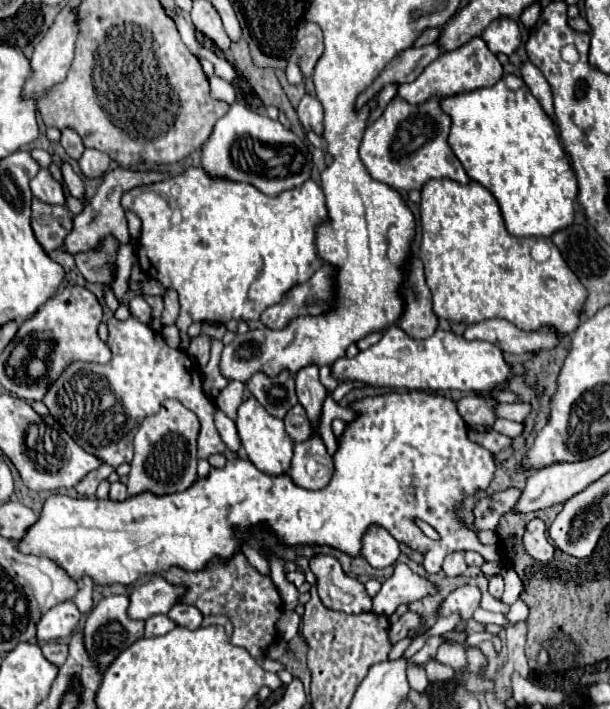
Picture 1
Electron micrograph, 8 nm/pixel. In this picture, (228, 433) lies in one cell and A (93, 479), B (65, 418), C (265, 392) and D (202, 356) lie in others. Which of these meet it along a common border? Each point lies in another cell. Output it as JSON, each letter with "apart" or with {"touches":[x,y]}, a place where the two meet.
{"A":"apart","B":{"touches":[219,432]},"C":"apart","D":"apart"}

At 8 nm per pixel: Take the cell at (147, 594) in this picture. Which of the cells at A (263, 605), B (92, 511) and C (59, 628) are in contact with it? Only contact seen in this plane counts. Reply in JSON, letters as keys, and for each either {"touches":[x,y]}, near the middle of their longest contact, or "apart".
{"A":{"touches":[169,582]},"B":{"touches":[146,577]},"C":"apart"}

